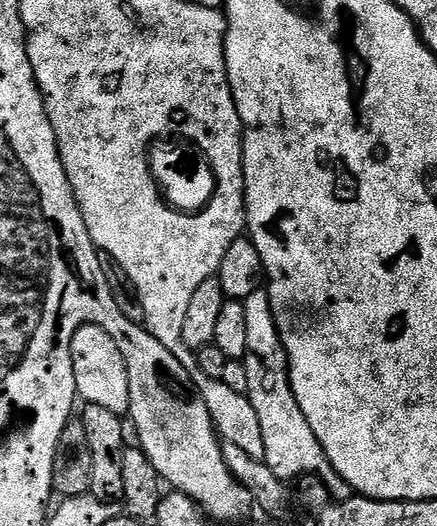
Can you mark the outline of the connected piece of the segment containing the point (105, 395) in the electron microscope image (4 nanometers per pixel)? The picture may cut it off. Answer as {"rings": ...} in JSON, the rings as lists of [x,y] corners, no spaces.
{"rings":[[[84,325],[76,332],[74,339],[70,343],[70,355],[74,359],[74,383],[76,384],[79,400],[90,405],[106,407],[106,411],[114,411],[121,415],[127,414],[127,409],[129,412],[134,401],[134,389],[130,384],[128,368],[122,359],[119,341],[110,339],[110,335],[106,335],[106,331],[102,331],[102,327]]]}

